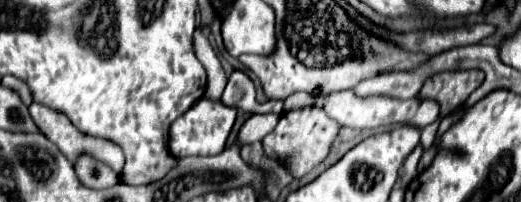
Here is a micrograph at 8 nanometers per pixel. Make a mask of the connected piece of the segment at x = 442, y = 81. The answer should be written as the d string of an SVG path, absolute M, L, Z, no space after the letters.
M453 70L439 72L423 84L419 96L433 98L441 104L441 114L449 114L461 102L469 98L469 94L483 82L483 72L479 70Z

